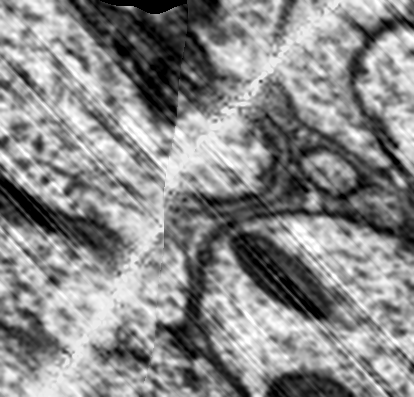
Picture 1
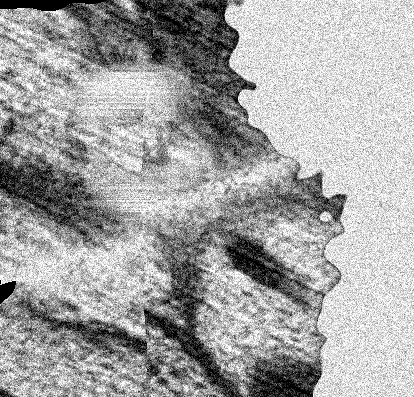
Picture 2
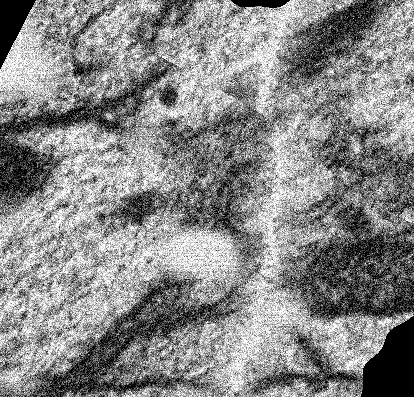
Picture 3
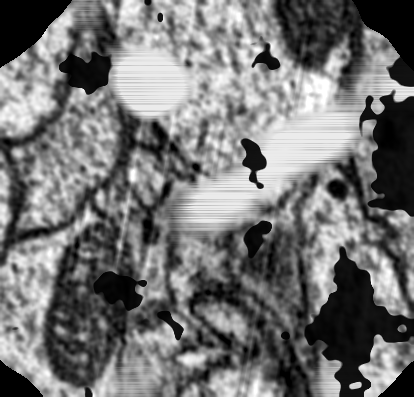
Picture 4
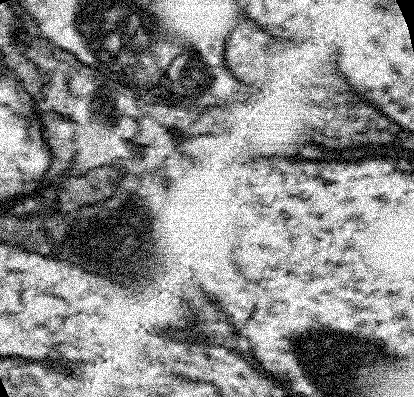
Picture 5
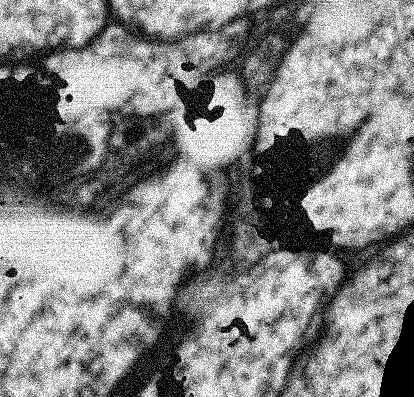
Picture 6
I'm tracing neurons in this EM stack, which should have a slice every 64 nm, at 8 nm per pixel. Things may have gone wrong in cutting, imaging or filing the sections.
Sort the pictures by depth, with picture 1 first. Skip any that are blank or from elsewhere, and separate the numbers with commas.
1, 6, 2, 3, 4, 5

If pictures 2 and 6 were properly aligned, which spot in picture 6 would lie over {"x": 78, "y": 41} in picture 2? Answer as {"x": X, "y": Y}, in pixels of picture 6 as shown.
{"x": 12, "y": 281}

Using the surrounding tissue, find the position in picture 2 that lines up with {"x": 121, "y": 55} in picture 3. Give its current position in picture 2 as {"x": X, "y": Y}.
{"x": 121, "y": 371}

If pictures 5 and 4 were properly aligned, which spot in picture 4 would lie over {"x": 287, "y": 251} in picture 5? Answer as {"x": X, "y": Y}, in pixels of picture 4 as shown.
{"x": 231, "y": 125}

